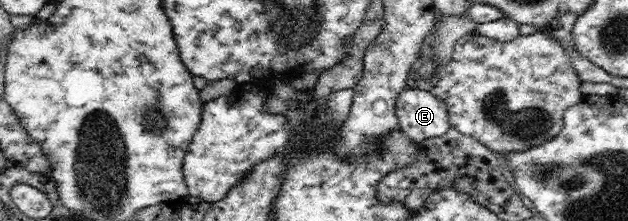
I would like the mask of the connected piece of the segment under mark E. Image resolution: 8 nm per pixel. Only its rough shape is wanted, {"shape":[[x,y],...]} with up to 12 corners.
{"shape":[[429,90],[396,99],[400,130],[415,143],[450,126],[445,102]]}

